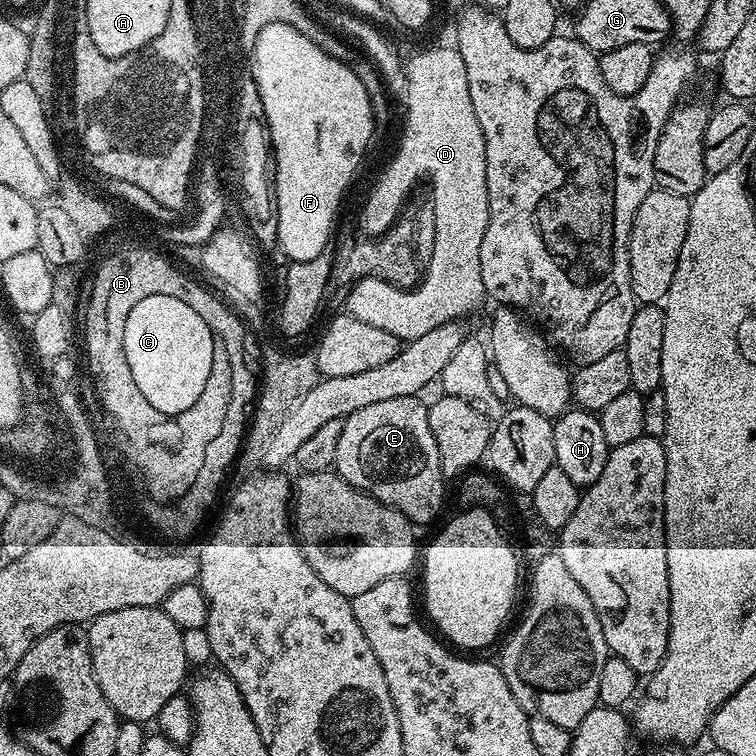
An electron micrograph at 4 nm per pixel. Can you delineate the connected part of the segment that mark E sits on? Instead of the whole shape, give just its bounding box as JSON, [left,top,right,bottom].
[334,396,446,526]

